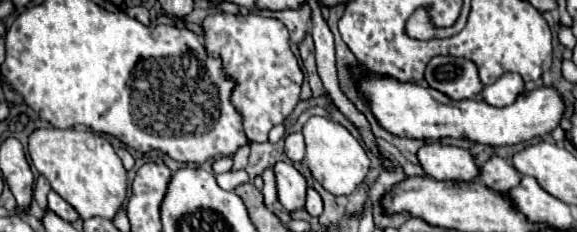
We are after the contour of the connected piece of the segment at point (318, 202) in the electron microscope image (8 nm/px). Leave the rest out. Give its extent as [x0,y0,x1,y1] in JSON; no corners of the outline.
[305,188,323,216]

